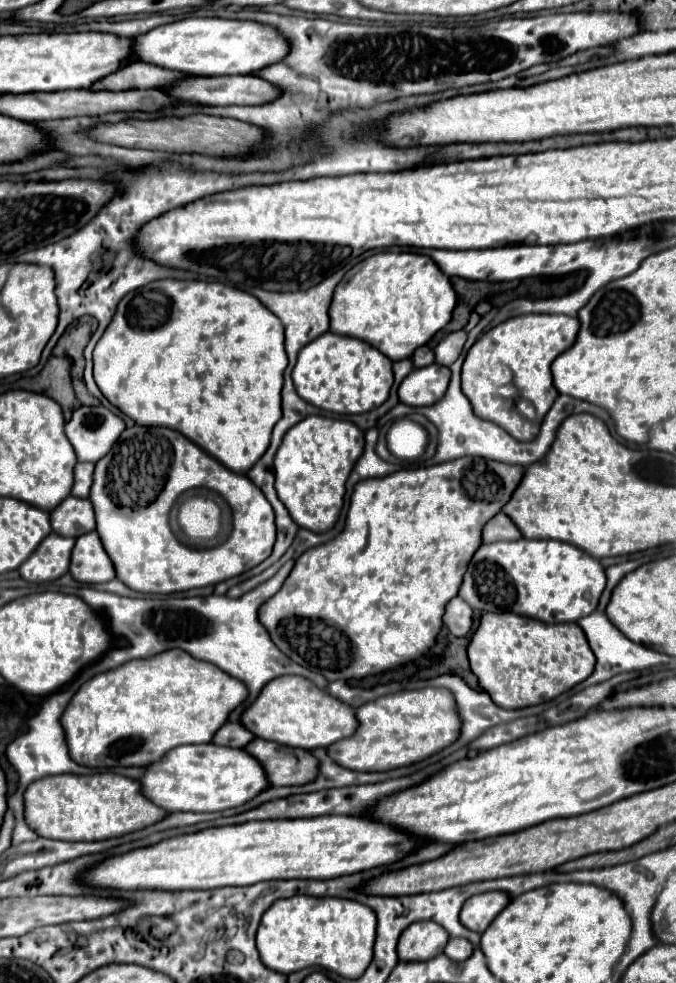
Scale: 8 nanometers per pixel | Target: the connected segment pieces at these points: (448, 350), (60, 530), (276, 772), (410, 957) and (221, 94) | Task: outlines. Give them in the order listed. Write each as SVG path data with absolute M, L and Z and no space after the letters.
M458 330L458 332L452 332L448 334L436 348L434 348L434 354L436 354L436 362L442 364L442 366L450 366L462 352L464 348L464 342L466 342L466 332L464 330Z
M68 496L58 508L50 512L52 530L60 536L78 538L94 530L94 510L88 498Z
M262 738L252 740L246 750L266 766L272 786L302 786L318 778L320 760L308 750L290 748Z
M414 922L398 940L398 958L402 962L422 962L438 956L446 942L448 932L434 922Z
M220 76L220 78L190 78L178 86L172 86L166 94L180 100L196 100L208 106L228 104L266 104L280 96L280 88L268 84L258 76Z

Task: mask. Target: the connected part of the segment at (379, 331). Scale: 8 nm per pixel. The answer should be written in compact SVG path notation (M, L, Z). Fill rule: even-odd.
M378 252L350 268L336 286L330 306L330 332L360 338L390 360L404 360L442 330L456 306L450 278L430 260L414 252Z

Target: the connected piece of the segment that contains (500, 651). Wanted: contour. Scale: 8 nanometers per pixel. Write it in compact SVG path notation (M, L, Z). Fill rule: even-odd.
M484 614L468 644L470 668L502 708L526 708L554 700L594 672L596 658L578 624L544 624L518 614Z

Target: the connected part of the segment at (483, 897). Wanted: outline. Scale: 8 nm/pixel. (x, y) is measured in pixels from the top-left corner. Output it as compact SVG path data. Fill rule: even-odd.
M498 890L472 896L462 906L460 922L466 928L482 934L490 926L490 922L506 908L508 902L510 902L510 896L506 896L506 892L498 892Z

